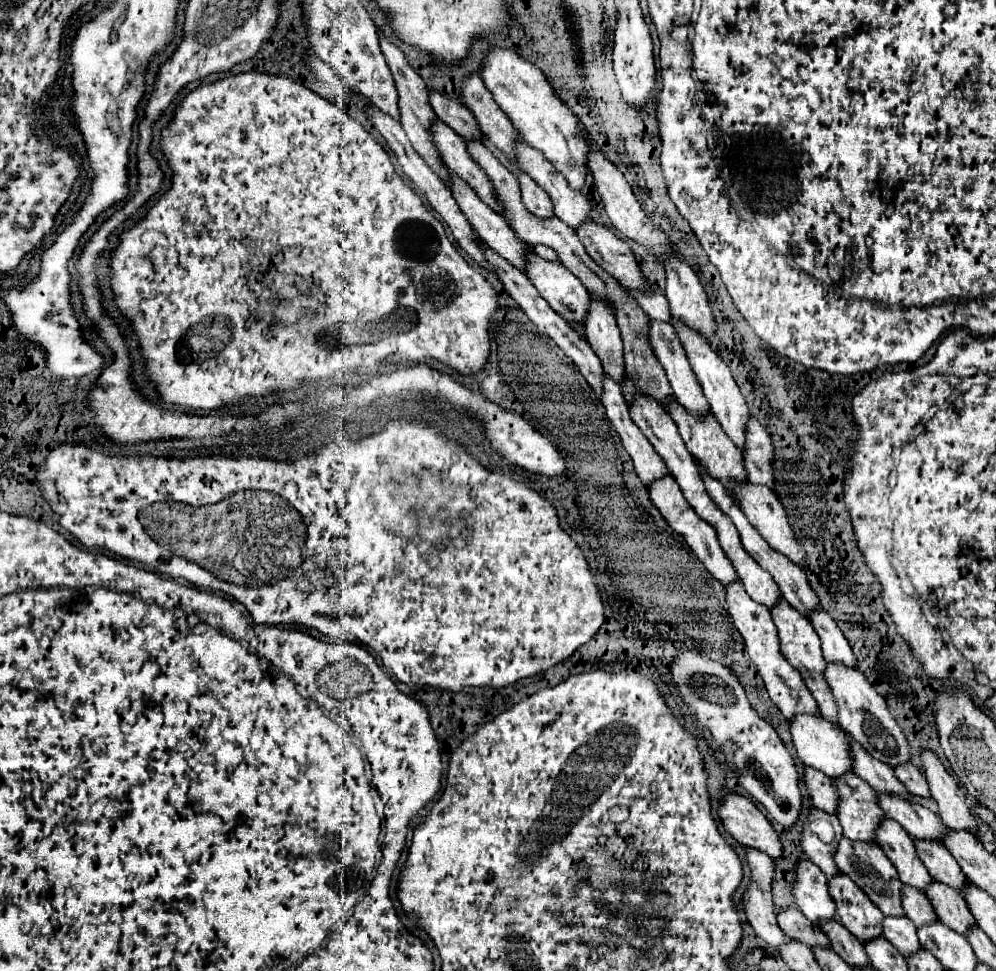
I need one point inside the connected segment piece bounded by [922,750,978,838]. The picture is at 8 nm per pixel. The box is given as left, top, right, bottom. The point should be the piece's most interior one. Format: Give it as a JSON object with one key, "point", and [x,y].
{"point":[954,811]}

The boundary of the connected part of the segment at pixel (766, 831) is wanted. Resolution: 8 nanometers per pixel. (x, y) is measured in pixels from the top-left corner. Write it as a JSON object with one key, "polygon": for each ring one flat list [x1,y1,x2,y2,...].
{"polygon":[[726,792,718,812,724,828,736,842,746,848,756,848,770,858,782,856,782,844,776,830,748,798,738,796,736,792]]}

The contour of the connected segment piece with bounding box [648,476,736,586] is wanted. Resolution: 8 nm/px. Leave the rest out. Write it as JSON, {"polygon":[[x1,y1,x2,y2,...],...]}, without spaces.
{"polygon":[[664,476,662,480,656,480,656,486,652,484,652,486,648,488,648,492,650,492,650,498,652,498,654,506,660,510,660,514,662,514,664,520,668,522,668,526,670,526,676,534,680,534,680,536,684,538,684,542,690,546,690,550,696,554,696,558,706,566,706,570,708,570,722,586,730,586,732,582,736,582,736,572,734,572,732,564,728,562,726,554,722,552,722,548,720,548,720,544,718,544,716,530,714,530,708,522,700,520,700,518,694,514,692,506,686,502,686,498,684,498,682,490,678,488,678,484,674,482,674,478,672,478,672,476]]}

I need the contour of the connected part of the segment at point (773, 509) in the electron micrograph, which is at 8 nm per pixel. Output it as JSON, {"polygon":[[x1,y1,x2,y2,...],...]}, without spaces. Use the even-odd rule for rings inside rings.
{"polygon":[[740,484,734,486,736,488,736,496,738,496,738,504,744,512,744,516,750,520,750,524,760,532,760,536,770,544,770,548,774,548,780,554,786,554,788,558,792,558,792,562,796,562,796,566,804,568,804,550,800,550,800,542,796,542,796,536,792,534,792,528,788,526,788,516,784,514,784,508,780,504,780,500,772,494,772,490,768,486,760,486,760,484]]}

